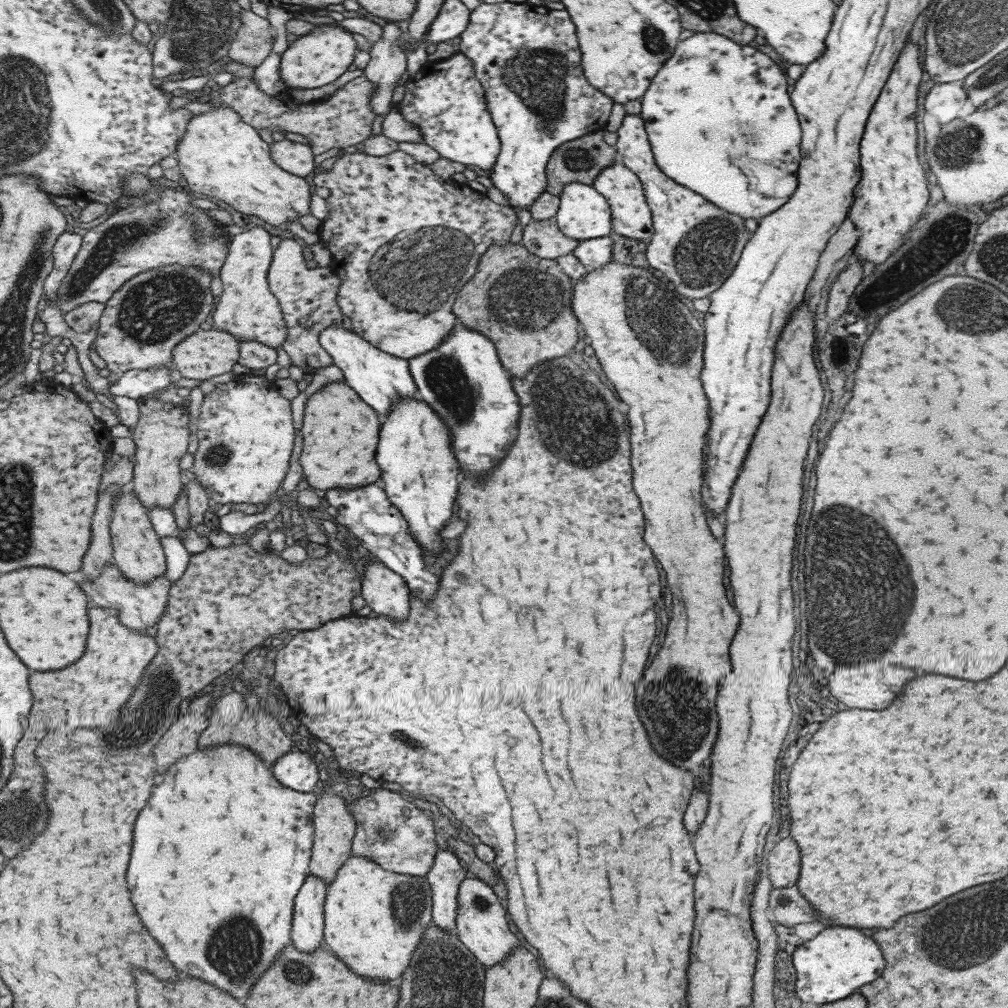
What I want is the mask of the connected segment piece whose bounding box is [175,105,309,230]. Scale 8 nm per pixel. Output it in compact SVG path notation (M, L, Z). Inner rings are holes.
M215 107L208 113L195 115L188 124L183 138L179 141L177 150L179 170L190 190L200 193L202 196L215 197L230 205L236 211L245 215L257 216L263 222L287 230L286 222L295 220L296 216L307 214L309 208L309 186L305 186L305 180L297 176L289 176L289 172L281 170L273 162L270 148L265 140L259 136L256 127L251 126L232 107Z

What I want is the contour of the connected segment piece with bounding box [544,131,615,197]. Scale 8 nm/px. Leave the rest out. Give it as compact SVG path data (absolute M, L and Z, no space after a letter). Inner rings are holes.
M595 131L575 140L564 142L553 150L549 160L546 162L546 185L544 191L557 197L558 194L561 194L562 186L570 182L590 185L597 174L601 173L601 170L605 170L606 166L615 163L614 158L615 151L603 141L602 131Z

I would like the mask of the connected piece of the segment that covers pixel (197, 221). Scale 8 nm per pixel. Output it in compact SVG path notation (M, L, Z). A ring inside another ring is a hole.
M162 188L161 198L147 203L132 204L125 206L113 213L107 220L84 232L84 241L69 269L62 285L56 294L56 305L65 316L86 302L105 303L125 284L128 280L142 272L164 267L167 265L185 265L201 267L213 273L213 292L221 296L224 291L223 281L220 277L221 269L228 257L230 240L232 236L224 232L224 225L210 218L207 210L191 205L195 196L187 195L186 192L177 192L177 189Z

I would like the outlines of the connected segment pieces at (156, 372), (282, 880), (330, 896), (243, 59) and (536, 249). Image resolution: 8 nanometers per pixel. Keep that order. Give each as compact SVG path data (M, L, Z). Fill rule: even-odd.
M155 367L149 370L135 369L122 374L118 381L109 387L116 396L127 396L141 400L148 398L152 392L165 389L177 377L175 369Z
M223 743L203 750L198 748L166 770L161 784L157 786L157 790L153 790L149 806L141 812L141 818L137 818L133 862L129 866L129 888L133 890L133 902L137 902L137 912L141 914L141 918L145 918L145 926L149 926L149 932L165 946L165 952L169 954L169 960L177 966L177 970L213 982L215 986L229 990L237 998L245 998L249 994L253 984L263 976L265 968L275 960L277 952L289 944L289 922L292 920L291 908L295 904L295 892L300 891L309 872L309 848L311 838L315 836L315 827L311 826L311 808L315 808L315 802L316 796L313 793L285 788L285 785L273 776L272 765L266 763L253 749L243 745Z
M350 855L324 898L323 944L355 974L375 980L400 978L423 929L432 925L431 895L424 876L387 872L369 858Z
M250 9L241 11L241 22L243 26L230 46L228 59L257 67L271 53L274 31L266 18Z
M555 217L529 219L522 228L520 245L539 258L555 259L572 252L578 241L565 236L556 225Z

